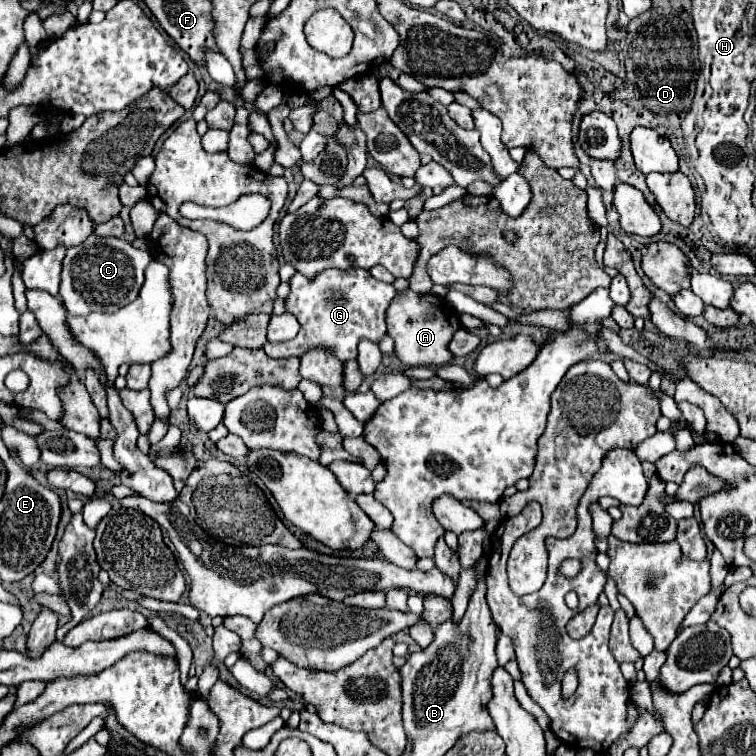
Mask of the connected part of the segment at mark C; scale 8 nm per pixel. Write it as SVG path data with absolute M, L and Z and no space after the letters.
M87 237L81 245L69 247L63 259L61 273L61 299L69 313L89 315L93 311L117 311L137 299L143 285L143 271L153 255L149 251L135 249L125 239L113 237Z

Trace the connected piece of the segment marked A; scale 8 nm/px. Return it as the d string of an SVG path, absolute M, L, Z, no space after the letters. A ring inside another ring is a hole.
M411 289L397 291L391 305L385 311L387 335L395 341L395 355L409 367L441 367L451 363L453 353L449 351L449 341L453 333L461 327L457 311L443 299L431 293L413 293Z

